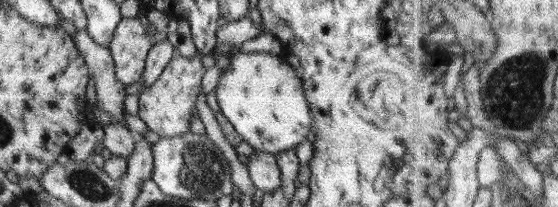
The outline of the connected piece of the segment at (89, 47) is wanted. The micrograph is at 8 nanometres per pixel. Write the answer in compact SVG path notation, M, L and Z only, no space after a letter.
M77 30L73 37L80 55L88 66L90 78L96 84L96 110L107 112L112 122L123 120L126 93L124 85L116 77L115 61L109 47L95 42L87 30Z

